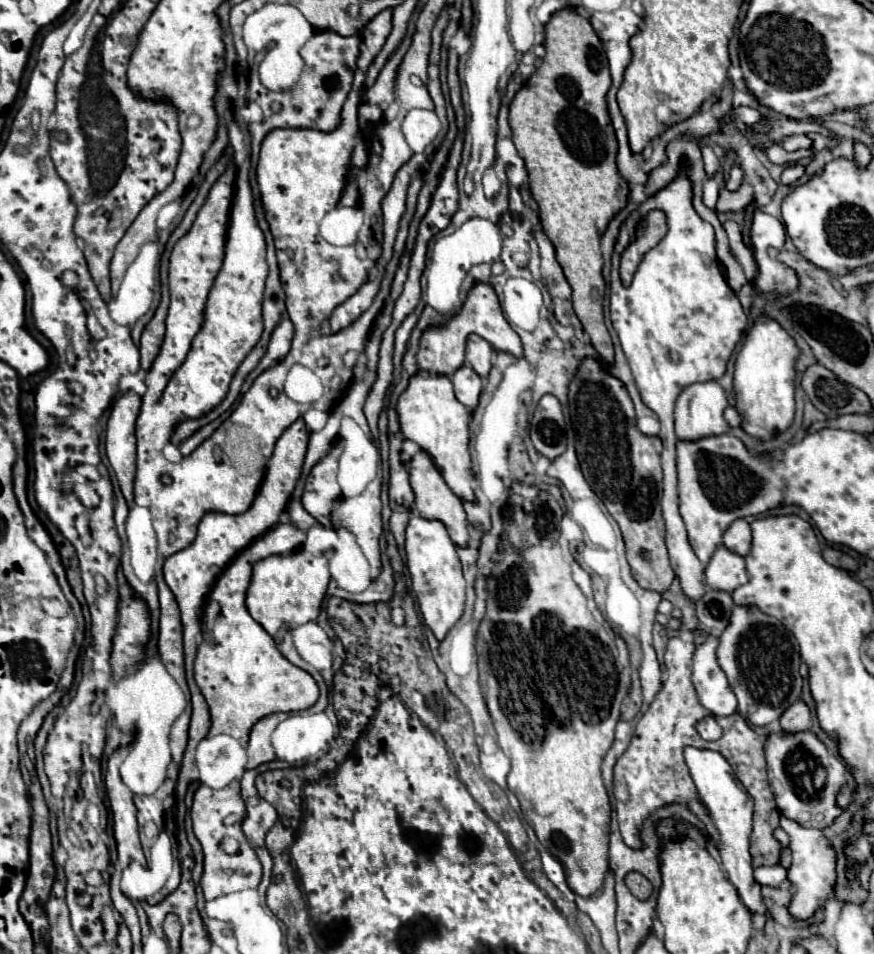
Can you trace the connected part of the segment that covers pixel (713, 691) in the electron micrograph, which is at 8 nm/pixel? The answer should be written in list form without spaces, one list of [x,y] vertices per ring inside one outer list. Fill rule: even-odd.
[[[708,635],[696,645],[692,683],[700,703],[712,711],[712,715],[732,715],[736,711],[736,697],[716,661],[716,647],[718,639],[714,635]]]

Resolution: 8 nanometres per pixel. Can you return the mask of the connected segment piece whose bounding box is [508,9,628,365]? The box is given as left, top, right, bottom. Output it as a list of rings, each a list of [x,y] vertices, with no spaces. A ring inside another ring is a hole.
[[[560,9],[552,15],[550,25],[546,25],[546,55],[542,57],[538,69],[528,79],[528,83],[516,93],[510,103],[508,123],[512,127],[512,141],[518,149],[518,155],[524,159],[528,177],[530,177],[530,191],[538,203],[540,223],[546,237],[556,247],[556,259],[564,269],[568,283],[572,285],[572,303],[574,311],[590,335],[594,349],[598,351],[600,359],[608,365],[614,363],[614,349],[604,325],[602,315],[602,299],[604,299],[604,277],[602,277],[602,251],[600,239],[614,219],[614,215],[626,205],[628,199],[628,183],[618,175],[616,169],[616,135],[610,123],[608,107],[606,107],[606,93],[610,89],[610,71],[608,59],[602,49],[602,43],[592,29],[590,21],[576,15],[570,9]]]

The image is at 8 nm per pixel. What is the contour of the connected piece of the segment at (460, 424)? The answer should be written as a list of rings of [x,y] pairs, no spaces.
[[[414,375],[410,379],[406,393],[400,395],[396,411],[398,411],[402,435],[418,443],[420,449],[428,453],[436,469],[444,475],[448,487],[462,501],[476,503],[472,461],[470,461],[470,451],[468,451],[470,411],[454,397],[450,379],[446,375]]]

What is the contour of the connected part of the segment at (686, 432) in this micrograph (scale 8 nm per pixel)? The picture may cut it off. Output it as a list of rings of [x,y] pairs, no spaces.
[[[704,381],[688,385],[676,399],[676,411],[674,411],[674,425],[676,425],[676,437],[680,441],[698,441],[704,437],[714,437],[728,433],[732,427],[724,419],[724,409],[728,407],[728,399],[724,389],[716,381]]]

